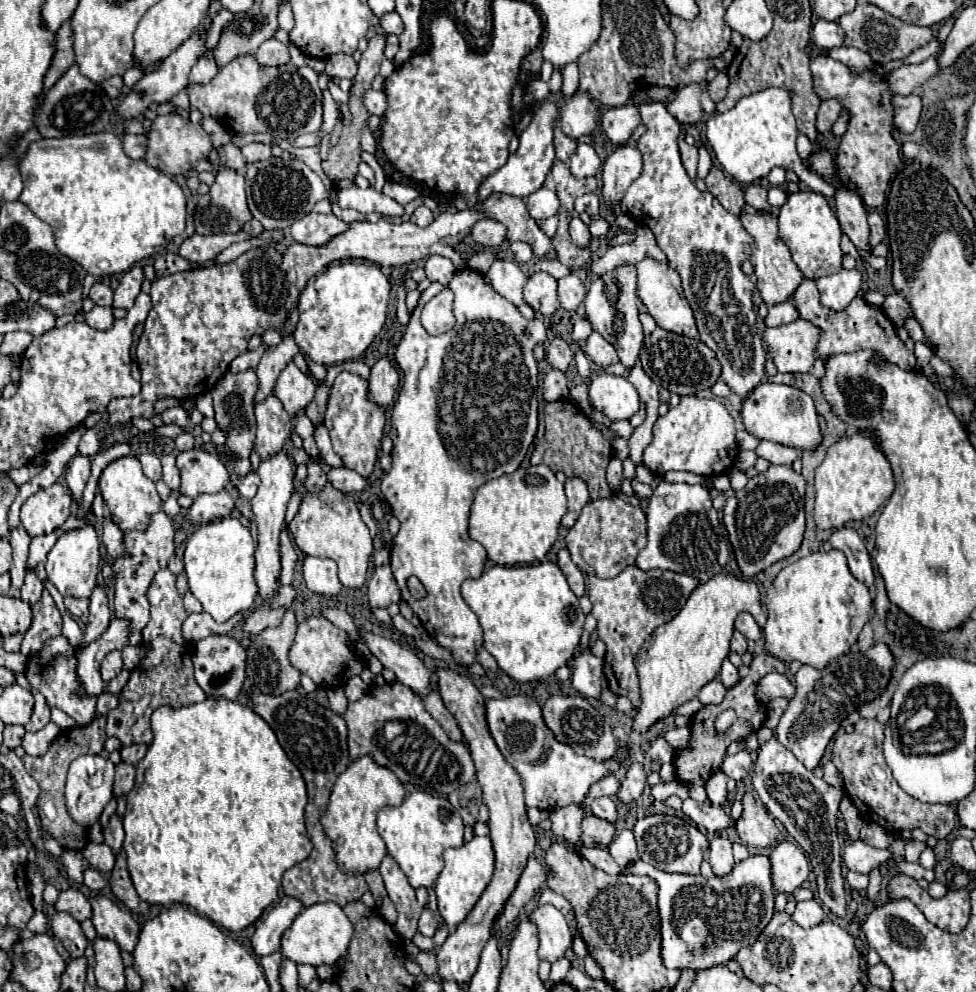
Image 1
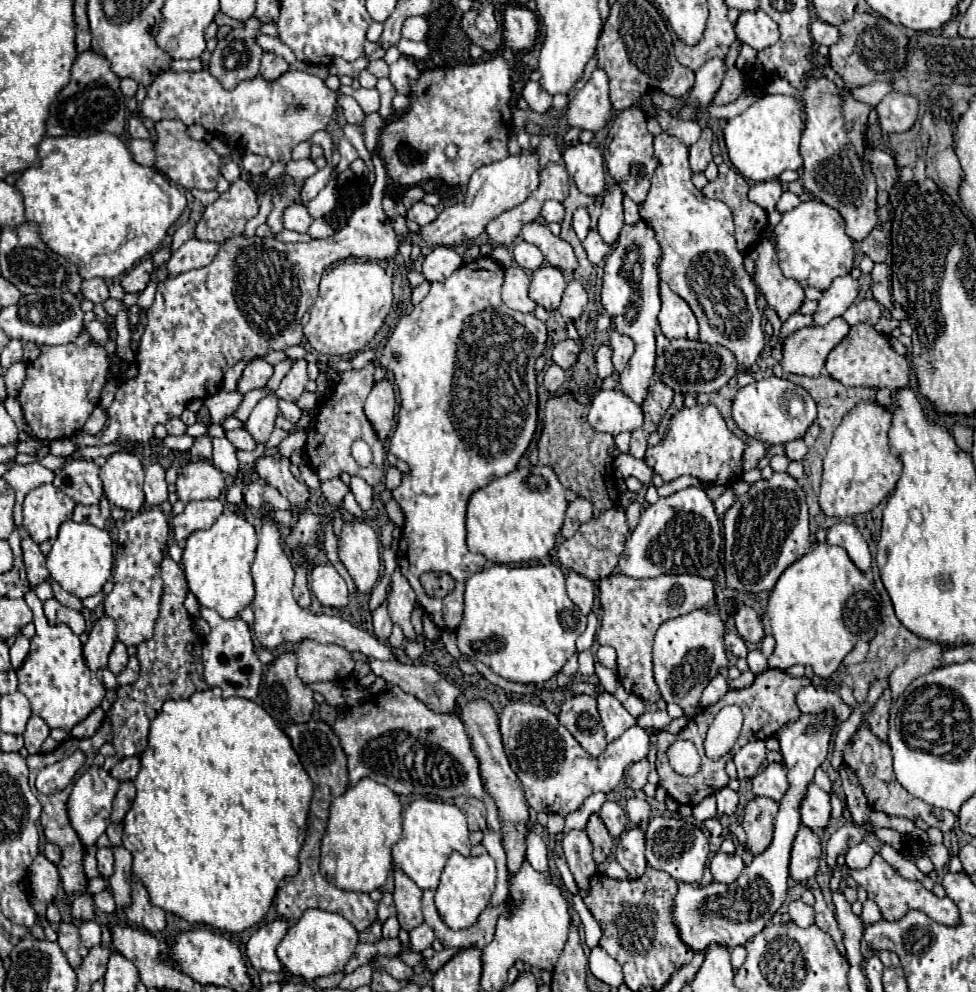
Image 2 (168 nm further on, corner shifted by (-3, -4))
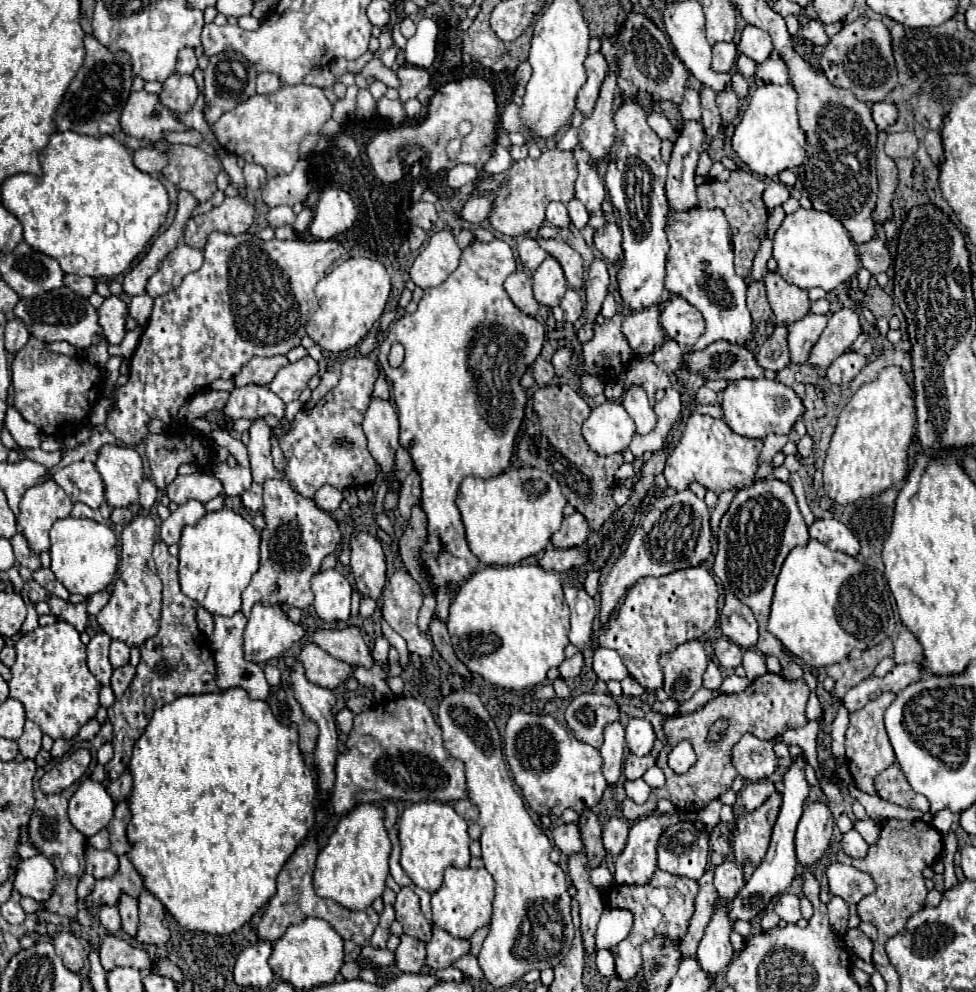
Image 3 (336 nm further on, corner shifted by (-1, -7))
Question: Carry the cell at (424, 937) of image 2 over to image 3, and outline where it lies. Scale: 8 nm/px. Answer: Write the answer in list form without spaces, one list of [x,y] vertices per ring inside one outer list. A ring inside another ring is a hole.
[[[402,934],[400,946],[396,948],[396,968],[400,972],[420,972],[426,960],[426,944],[414,940],[414,936]]]

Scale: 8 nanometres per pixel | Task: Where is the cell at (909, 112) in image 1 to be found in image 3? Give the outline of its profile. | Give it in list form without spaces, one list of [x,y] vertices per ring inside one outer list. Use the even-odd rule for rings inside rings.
[[[894,102],[872,104],[872,118],[874,118],[878,130],[886,130],[888,126],[896,124],[896,120],[898,120],[898,108],[896,108]]]

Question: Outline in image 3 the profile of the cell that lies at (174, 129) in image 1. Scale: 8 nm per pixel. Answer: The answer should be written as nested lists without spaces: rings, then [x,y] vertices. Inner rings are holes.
[[[172,144],[166,150],[166,156],[168,164],[162,170],[166,180],[182,190],[192,192],[200,202],[208,200],[216,192],[216,176],[222,170],[222,164],[216,156],[186,144]]]

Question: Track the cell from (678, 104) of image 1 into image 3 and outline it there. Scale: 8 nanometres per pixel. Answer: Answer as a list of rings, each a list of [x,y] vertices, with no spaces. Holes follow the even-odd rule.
[[[720,42],[720,44],[714,44],[712,46],[712,68],[714,72],[730,72],[732,66],[734,66],[734,60],[736,60],[736,44],[730,42]]]

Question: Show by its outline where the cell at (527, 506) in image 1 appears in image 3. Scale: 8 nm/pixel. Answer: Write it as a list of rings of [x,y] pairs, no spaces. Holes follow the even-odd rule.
[[[516,468],[488,480],[468,476],[460,486],[456,504],[472,554],[488,566],[508,566],[536,556],[546,548],[550,536],[562,524],[566,498],[562,496],[560,484],[548,472]]]

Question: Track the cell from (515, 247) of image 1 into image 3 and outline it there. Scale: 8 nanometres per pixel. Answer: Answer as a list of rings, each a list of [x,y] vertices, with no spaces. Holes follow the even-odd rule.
[[[530,236],[522,238],[522,240],[518,242],[516,250],[518,250],[518,256],[520,256],[522,266],[528,268],[530,272],[534,272],[534,270],[546,260],[546,256],[548,256],[548,252],[542,250],[542,248],[538,246],[538,242],[536,242],[534,238],[530,238]]]

